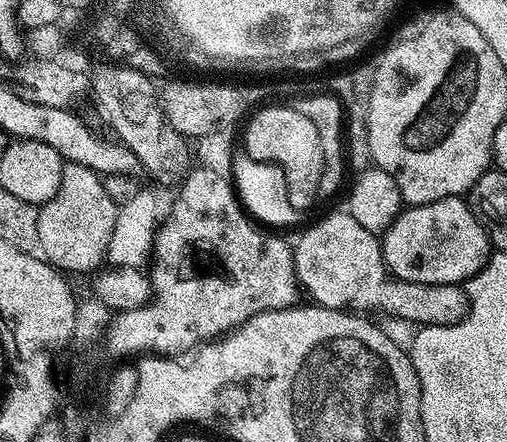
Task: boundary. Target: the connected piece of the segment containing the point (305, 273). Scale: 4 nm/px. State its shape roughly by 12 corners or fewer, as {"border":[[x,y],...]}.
{"border":[[331,212],[294,241],[321,308],[414,326],[467,318],[466,287],[389,278],[378,235]]}

